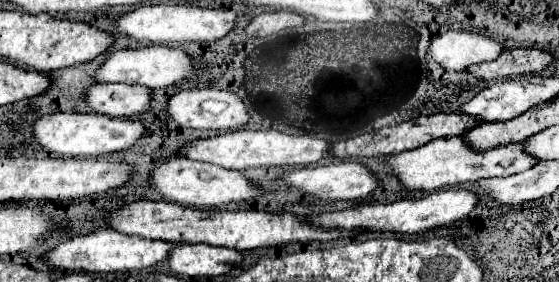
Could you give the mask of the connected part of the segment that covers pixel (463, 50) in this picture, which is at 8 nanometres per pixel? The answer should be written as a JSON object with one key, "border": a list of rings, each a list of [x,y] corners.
{"border":[[[445,32],[429,44],[429,52],[445,70],[463,70],[469,64],[497,58],[503,52],[503,46],[493,38],[475,32]]]}

